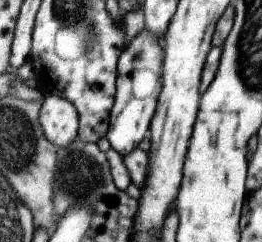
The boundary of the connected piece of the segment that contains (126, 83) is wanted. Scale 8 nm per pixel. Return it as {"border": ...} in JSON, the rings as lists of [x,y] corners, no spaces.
{"border":[[[147,29],[139,31],[119,53],[116,62],[114,101],[108,116],[106,139],[117,154],[131,152],[148,132],[161,88],[163,40],[159,42]]]}

